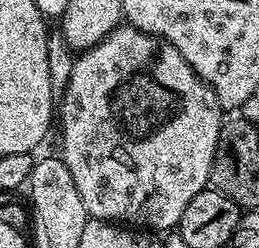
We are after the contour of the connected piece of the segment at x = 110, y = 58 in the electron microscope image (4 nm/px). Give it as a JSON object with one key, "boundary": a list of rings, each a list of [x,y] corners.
{"boundary":[[[119,24],[111,34],[106,35],[103,42],[98,42],[91,50],[83,50],[74,59],[74,67],[72,68],[71,79],[68,80],[67,91],[64,92],[62,101],[56,110],[57,121],[62,121],[62,151],[60,157],[65,162],[68,172],[72,172],[72,180],[76,180],[76,192],[80,192],[80,200],[84,200],[84,208],[90,218],[100,218],[104,222],[113,222],[115,224],[125,224],[130,228],[145,228],[150,232],[158,232],[154,230],[166,230],[170,232],[175,229],[180,220],[180,216],[184,214],[184,208],[188,206],[192,196],[196,196],[202,190],[207,189],[210,173],[212,172],[212,160],[216,156],[216,140],[221,134],[221,128],[224,123],[224,111],[218,102],[217,96],[214,95],[214,89],[204,80],[200,80],[200,76],[196,76],[196,72],[189,64],[180,56],[180,52],[176,52],[176,48],[172,48],[172,44],[168,44],[162,38],[158,38],[155,34],[145,34],[143,30],[137,30],[136,27],[129,24]]]}

